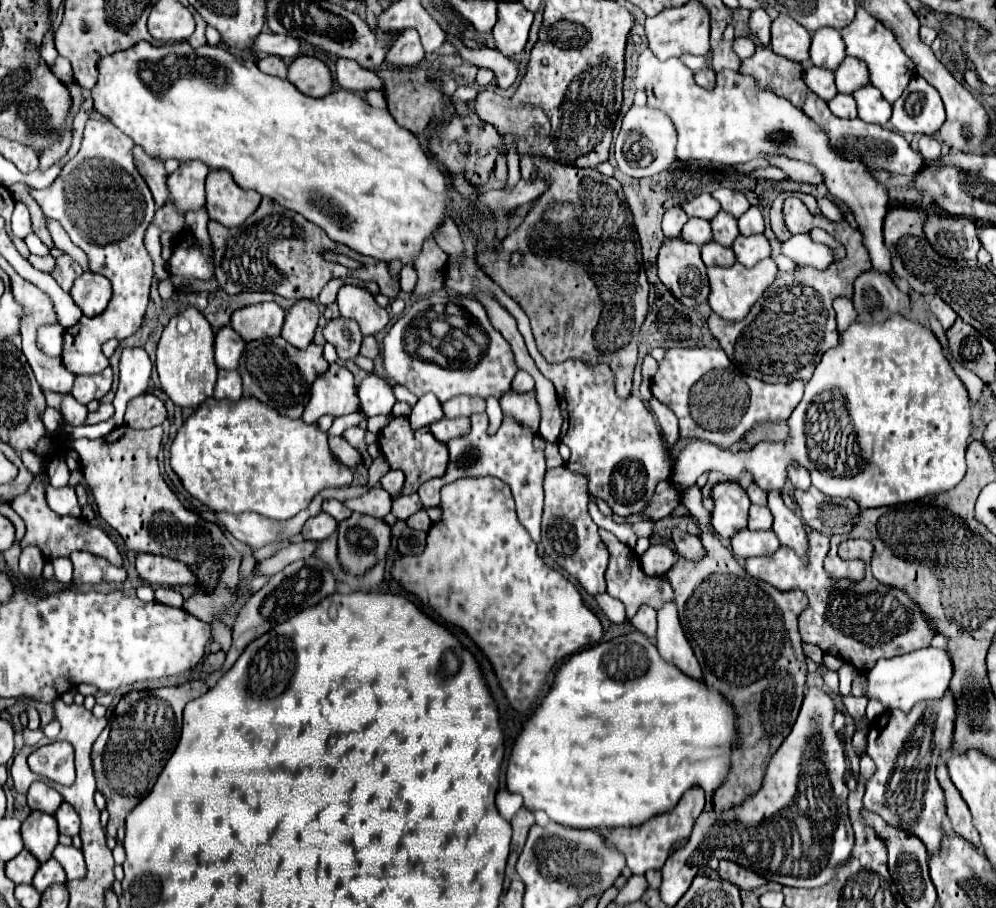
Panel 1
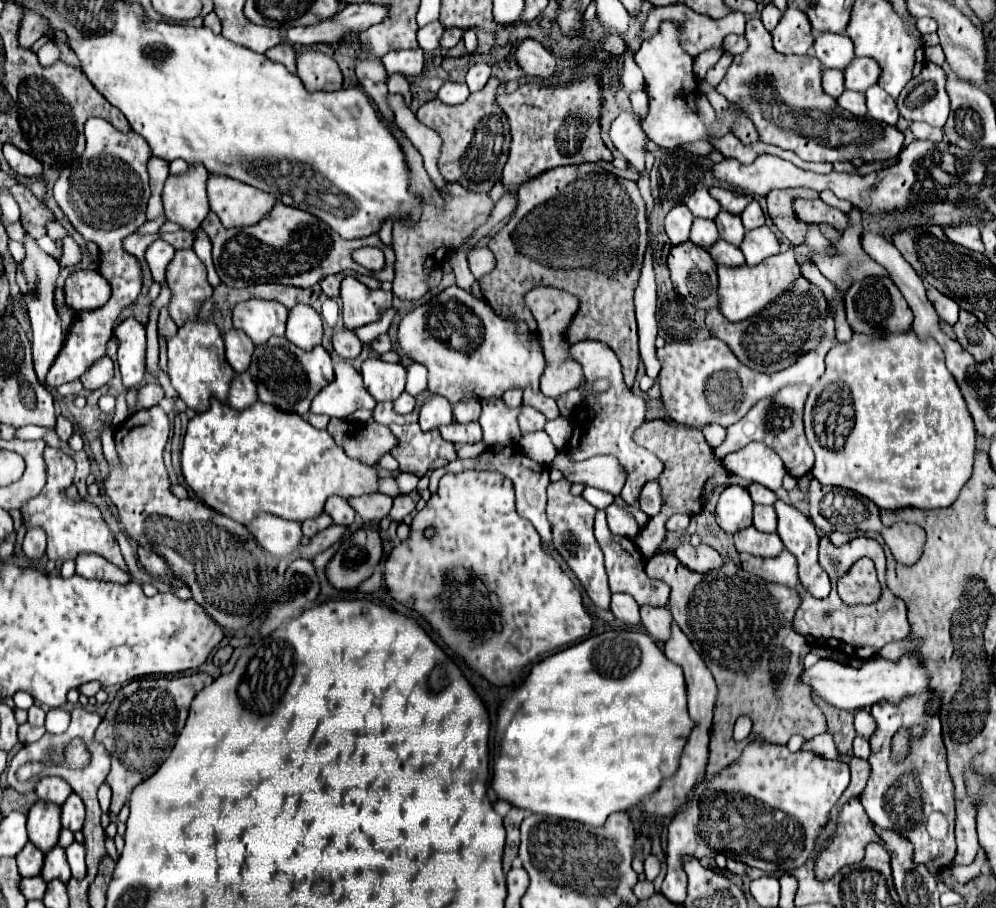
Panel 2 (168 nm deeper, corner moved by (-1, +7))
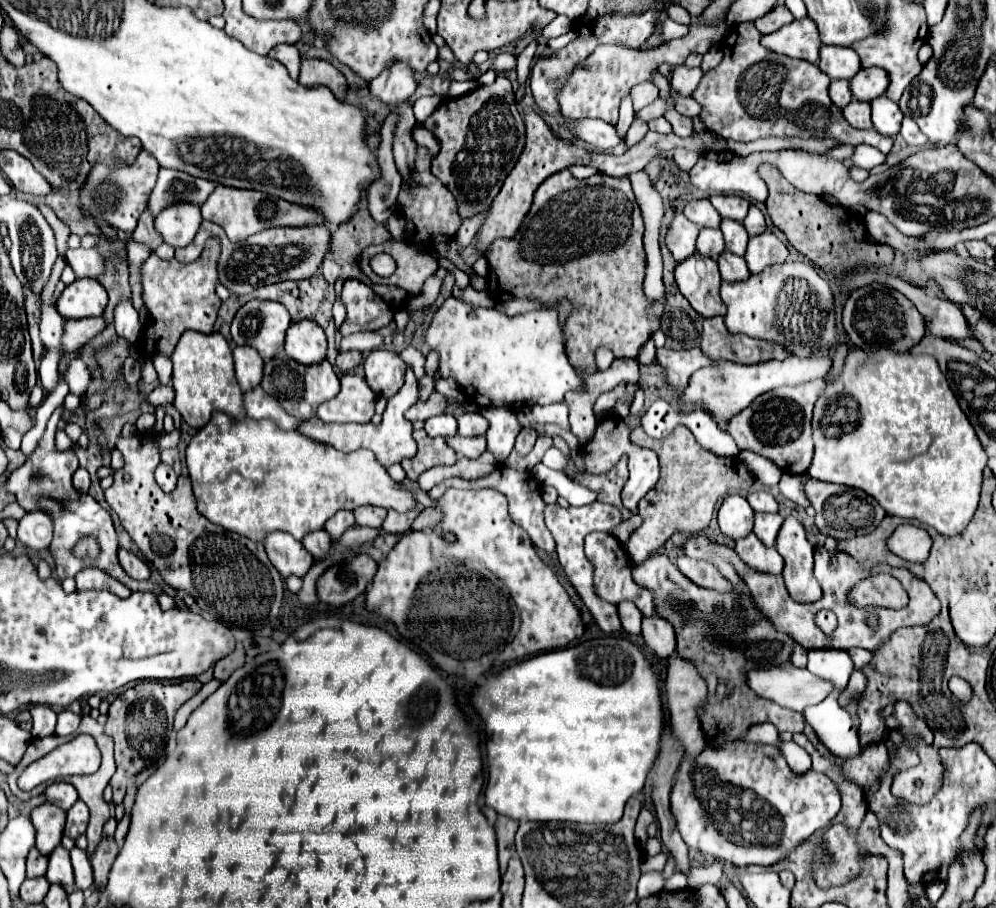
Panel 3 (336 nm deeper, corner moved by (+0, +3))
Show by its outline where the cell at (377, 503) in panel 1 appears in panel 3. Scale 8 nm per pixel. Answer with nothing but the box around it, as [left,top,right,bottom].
[353,505,387,529]

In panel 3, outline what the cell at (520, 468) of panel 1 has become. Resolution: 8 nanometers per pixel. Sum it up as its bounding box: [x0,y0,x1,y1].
[429,465,555,553]

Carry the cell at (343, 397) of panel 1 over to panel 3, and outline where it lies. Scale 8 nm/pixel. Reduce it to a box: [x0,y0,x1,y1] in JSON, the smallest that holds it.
[317,375,375,423]

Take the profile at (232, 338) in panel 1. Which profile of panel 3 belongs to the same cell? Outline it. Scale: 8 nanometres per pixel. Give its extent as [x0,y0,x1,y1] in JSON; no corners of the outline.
[233,345,263,391]

